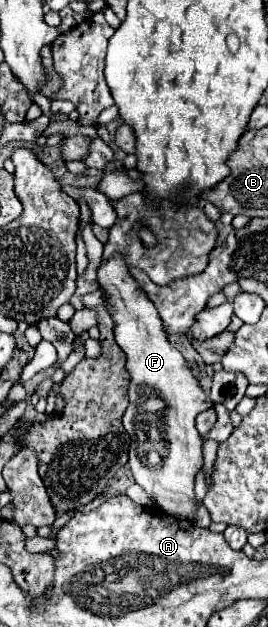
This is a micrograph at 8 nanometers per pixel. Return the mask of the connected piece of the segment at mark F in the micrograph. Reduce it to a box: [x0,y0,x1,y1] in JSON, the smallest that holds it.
[96,259,212,521]

